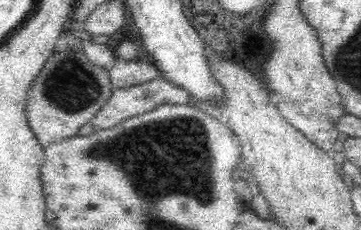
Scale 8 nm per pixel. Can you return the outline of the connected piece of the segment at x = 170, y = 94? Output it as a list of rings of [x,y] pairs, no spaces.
[[[160,77],[148,83],[142,83],[134,87],[126,87],[122,89],[113,89],[110,99],[104,104],[104,107],[96,113],[96,117],[92,119],[92,124],[96,129],[104,129],[112,127],[125,119],[136,115],[148,113],[159,105],[187,105],[189,93],[184,88],[169,82],[166,78]]]

